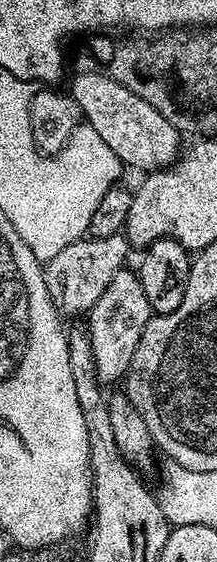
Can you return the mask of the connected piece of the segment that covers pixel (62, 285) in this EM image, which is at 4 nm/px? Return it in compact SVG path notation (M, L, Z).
M122 233L108 238L84 236L78 242L63 248L46 263L43 271L51 301L64 315L86 315L93 308L93 304L101 300L101 292L109 288L109 280L113 280L118 270L124 269L126 262L123 261L127 258L127 250L129 251L129 243Z

